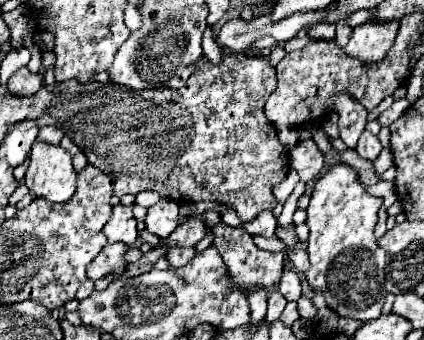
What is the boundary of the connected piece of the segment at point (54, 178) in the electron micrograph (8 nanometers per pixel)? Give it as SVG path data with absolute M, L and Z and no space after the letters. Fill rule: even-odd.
M43 140L33 144L31 164L25 174L25 186L31 194L49 202L65 202L75 192L75 178L67 150Z

